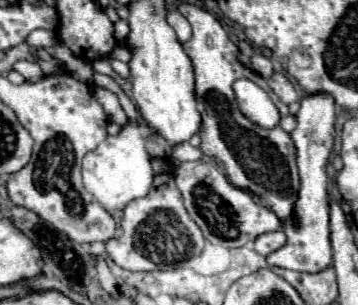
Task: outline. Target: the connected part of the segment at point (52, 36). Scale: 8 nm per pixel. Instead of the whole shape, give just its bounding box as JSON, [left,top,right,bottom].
[26,29,57,49]

